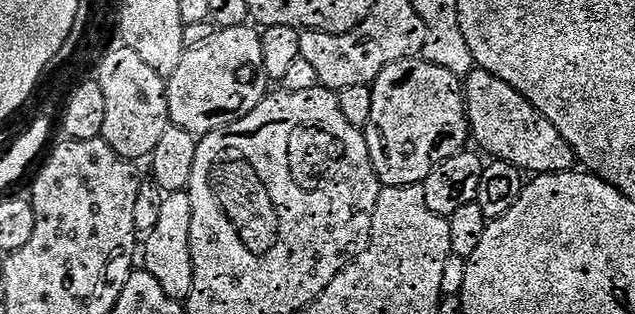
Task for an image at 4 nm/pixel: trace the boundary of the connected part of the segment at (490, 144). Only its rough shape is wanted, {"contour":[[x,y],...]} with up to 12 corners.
{"contour":[[464,75],[472,141],[530,175],[574,169],[571,144],[511,84]]}

